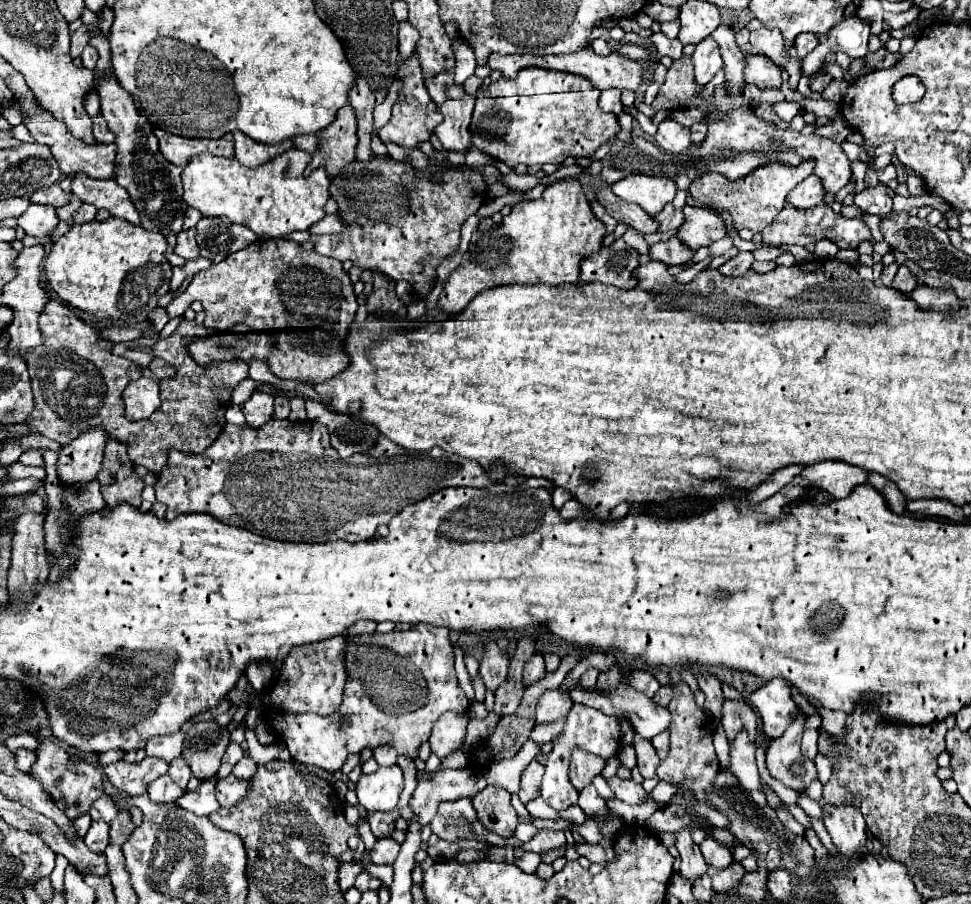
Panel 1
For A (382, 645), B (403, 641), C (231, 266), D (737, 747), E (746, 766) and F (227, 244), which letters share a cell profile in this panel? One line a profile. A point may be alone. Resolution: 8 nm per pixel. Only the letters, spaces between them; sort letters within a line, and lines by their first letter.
A B
C
D E
F

